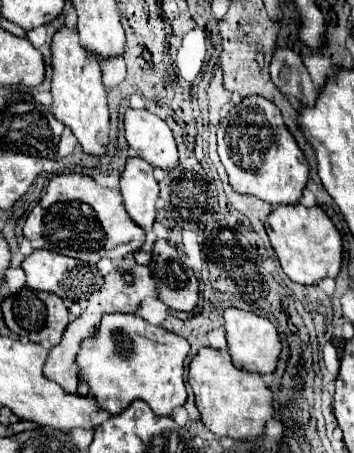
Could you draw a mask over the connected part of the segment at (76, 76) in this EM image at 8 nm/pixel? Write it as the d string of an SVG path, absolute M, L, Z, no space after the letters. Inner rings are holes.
M62 26L52 36L52 114L64 122L78 142L82 144L84 152L100 156L106 152L108 146L108 130L110 130L110 116L106 106L106 88L102 84L102 72L96 56L86 52L84 46L78 44L76 28Z

